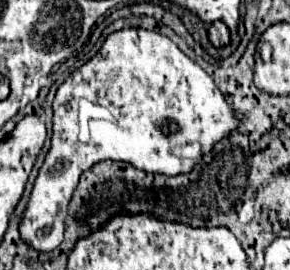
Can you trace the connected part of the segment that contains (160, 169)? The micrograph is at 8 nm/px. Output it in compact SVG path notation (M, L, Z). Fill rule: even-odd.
M127 27L107 35L101 49L81 67L79 83L77 71L73 71L55 93L51 149L33 183L25 211L21 213L21 239L37 251L53 251L59 247L65 231L67 205L77 181L81 173L93 167L97 161L127 161L137 169L159 175L191 173L201 161L203 153L223 137L237 131L237 127L237 111L225 101L225 97L219 97L219 87L213 83L213 79L169 37L139 27Z

